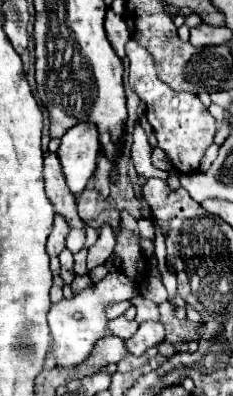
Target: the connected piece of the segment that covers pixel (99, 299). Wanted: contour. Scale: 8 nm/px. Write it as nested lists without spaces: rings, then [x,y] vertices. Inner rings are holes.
[[[109,272],[105,278],[75,292],[71,298],[63,298],[61,302],[51,304],[47,320],[49,320],[49,328],[51,328],[51,336],[53,336],[51,354],[55,358],[55,364],[59,368],[71,370],[71,368],[79,366],[81,362],[85,362],[89,358],[89,354],[93,352],[93,346],[101,338],[105,338],[105,330],[107,330],[107,322],[109,322],[105,308],[109,304],[133,300],[135,296],[139,296],[139,288],[133,280],[129,280],[121,272]],[[73,314],[81,314],[81,318],[75,318]]]

